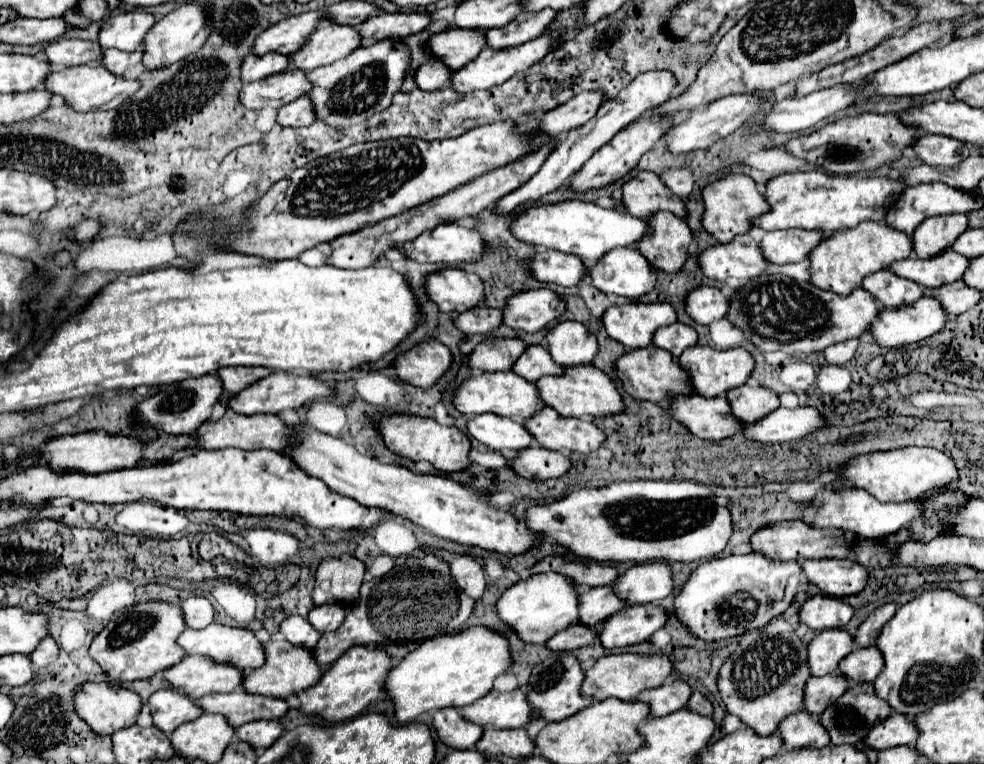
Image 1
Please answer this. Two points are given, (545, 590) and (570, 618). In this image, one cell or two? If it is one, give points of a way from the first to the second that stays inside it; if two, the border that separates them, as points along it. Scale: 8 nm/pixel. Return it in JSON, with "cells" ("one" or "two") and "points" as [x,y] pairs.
{"cells":"one","points":[[560,604]]}

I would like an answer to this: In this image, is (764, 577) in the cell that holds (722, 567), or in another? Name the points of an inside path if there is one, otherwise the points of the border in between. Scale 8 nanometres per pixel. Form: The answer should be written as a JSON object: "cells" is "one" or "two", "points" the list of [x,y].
{"cells":"one","points":[[743,568]]}

